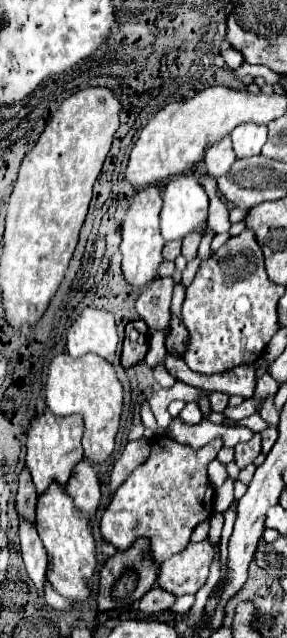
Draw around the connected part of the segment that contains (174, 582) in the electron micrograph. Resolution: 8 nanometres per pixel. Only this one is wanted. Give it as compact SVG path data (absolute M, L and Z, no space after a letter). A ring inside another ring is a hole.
M207 539L199 543L189 543L185 551L179 555L173 555L161 565L159 573L159 585L173 595L187 595L187 593L197 593L209 577L209 569L219 555L219 545L213 545Z

